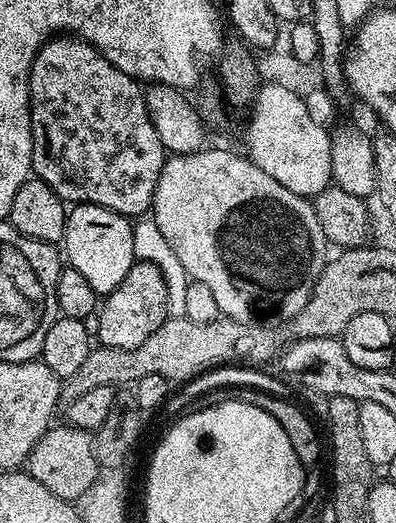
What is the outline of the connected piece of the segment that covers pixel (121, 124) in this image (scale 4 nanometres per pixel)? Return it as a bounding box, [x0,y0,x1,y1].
[30,34,168,218]

